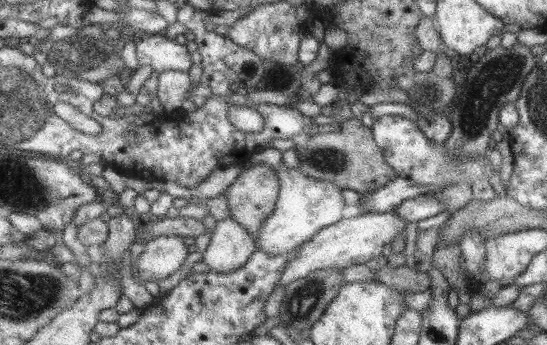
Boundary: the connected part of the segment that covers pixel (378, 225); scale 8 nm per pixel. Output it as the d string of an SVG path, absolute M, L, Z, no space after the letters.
M393 211L365 212L354 217L341 218L337 223L320 229L309 241L297 248L296 254L286 263L286 268L281 272L276 287L285 287L291 281L305 277L309 272L318 269L343 270L363 262L372 263L378 255L382 255L382 247L389 245L398 233L404 233L405 224L406 221Z

